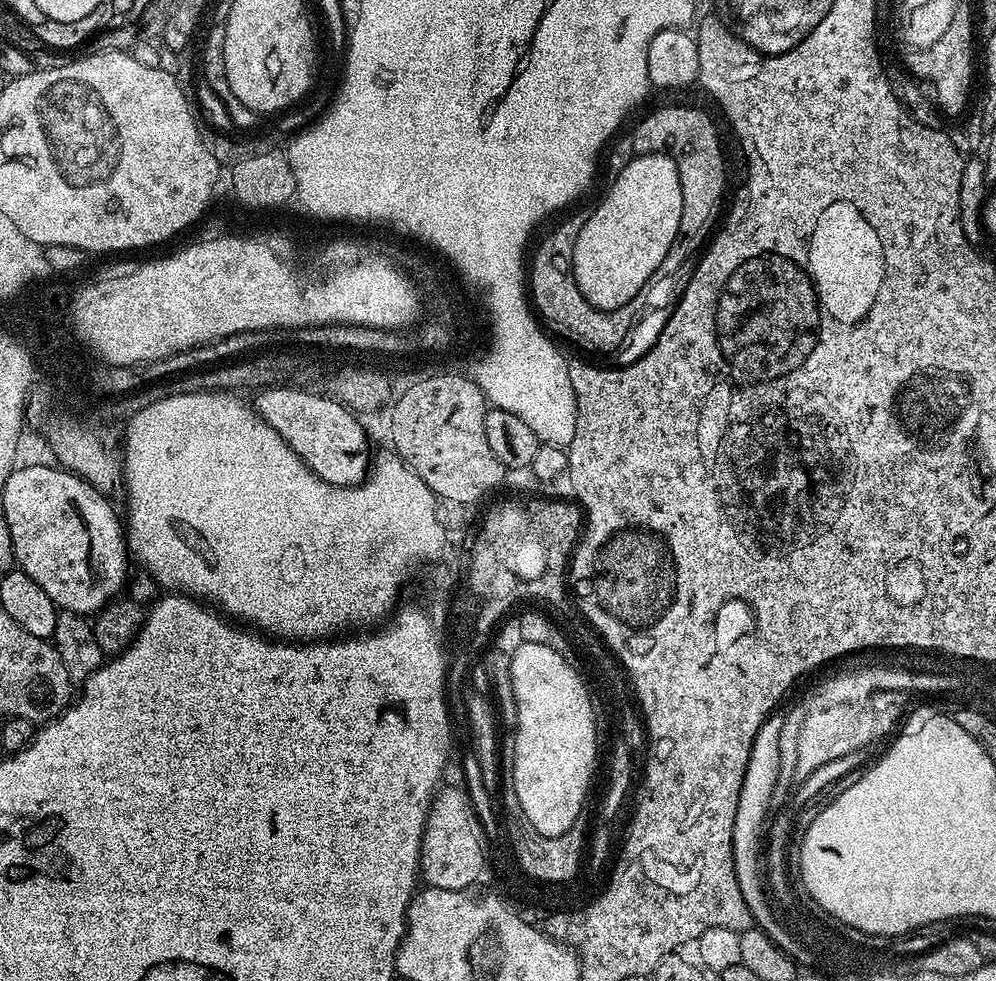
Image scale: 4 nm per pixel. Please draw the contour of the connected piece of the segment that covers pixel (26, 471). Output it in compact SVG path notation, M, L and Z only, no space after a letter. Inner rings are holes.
M32 464L29 468L23 466L17 467L10 475L6 486L2 489L4 496L4 508L2 515L6 518L6 522L10 526L10 538L14 538L14 554L19 571L30 574L30 578L34 578L34 582L38 582L38 586L42 586L42 590L46 590L46 594L50 594L50 598L56 604L57 609L65 612L76 612L80 616L88 616L96 614L100 609L117 599L121 595L120 587L124 584L124 579L128 576L128 554L130 558L130 548L126 543L126 532L120 529L120 520L116 517L116 512L112 509L112 504L107 495L99 492L93 484L87 484L80 476L75 476L73 472L69 472L59 466L48 464Z

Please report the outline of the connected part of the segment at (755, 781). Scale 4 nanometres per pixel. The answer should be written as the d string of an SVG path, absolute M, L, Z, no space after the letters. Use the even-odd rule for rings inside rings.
M746 766L746 778L742 778L742 794L738 798L738 814L734 818L734 836L740 836L740 840L732 840L732 849L734 858L740 856L740 873L736 877L738 886L742 890L742 898L746 898L746 904L750 906L753 919L758 920L759 928L783 952L787 952L793 960L803 962L804 952L800 952L800 948L796 948L796 944L792 944L792 940L788 940L788 936L784 936L784 932L780 932L780 928L776 928L776 924L772 924L772 917L767 916L764 902L761 899L759 883L756 880L756 839L759 837L760 820L764 811L773 807L772 796L776 792L776 783L781 774L782 768L750 768Z

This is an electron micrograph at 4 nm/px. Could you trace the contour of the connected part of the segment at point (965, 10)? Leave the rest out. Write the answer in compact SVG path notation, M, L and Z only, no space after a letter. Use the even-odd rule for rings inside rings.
M968 2L961 3L960 8L954 14L954 22L950 22L946 34L934 42L934 46L909 51L907 71L917 81L929 80L936 91L935 103L941 113L956 116L968 104L968 95L972 92L972 71L977 71L978 56L976 52L976 32L972 29L972 16L974 20L974 8Z

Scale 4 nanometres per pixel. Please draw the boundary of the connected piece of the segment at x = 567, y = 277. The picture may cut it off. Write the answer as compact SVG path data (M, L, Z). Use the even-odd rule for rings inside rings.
M580 214L565 223L563 227L558 228L552 240L548 240L548 244L538 243L532 255L536 259L536 268L531 268L534 274L534 292L536 292L534 300L538 300L533 307L542 308L540 312L548 316L557 337L562 336L588 352L611 351L613 353L626 342L631 329L638 320L635 303L626 303L624 306L616 307L613 311L602 311L600 308L595 308L585 301L573 276L573 268L560 268L560 260L564 260L564 264L573 264L574 246L572 242L577 242L577 240L572 240L572 236L578 236L588 221L586 214ZM564 244L568 244L568 252L560 252ZM556 256L560 256L560 260L556 260Z

